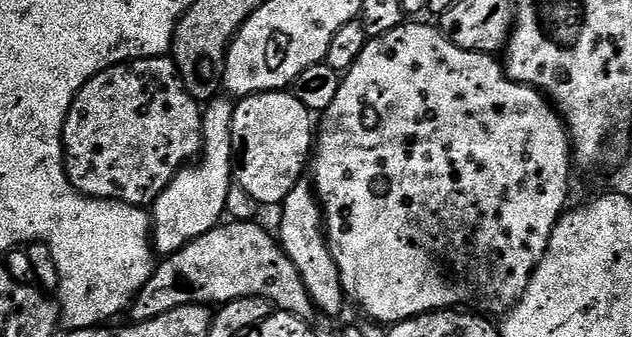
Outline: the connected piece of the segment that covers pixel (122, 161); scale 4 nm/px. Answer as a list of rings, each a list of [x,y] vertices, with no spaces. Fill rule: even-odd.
[[[173,57],[138,58],[135,62],[123,62],[121,66],[108,68],[92,76],[92,80],[88,80],[84,88],[80,88],[70,111],[66,113],[66,123],[62,129],[62,153],[66,159],[66,175],[70,177],[70,183],[89,198],[107,198],[113,202],[127,202],[130,206],[149,207],[160,196],[160,192],[164,192],[166,185],[177,176],[179,170],[195,161],[202,153],[202,112],[203,107],[184,88]]]

